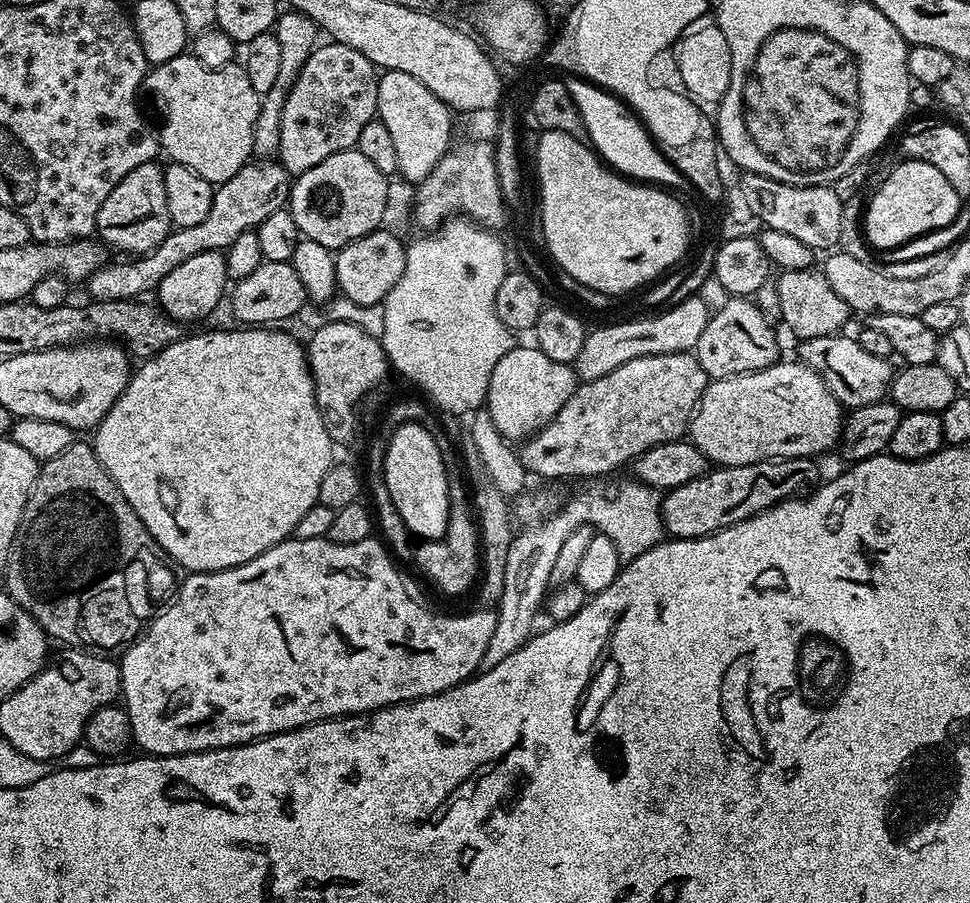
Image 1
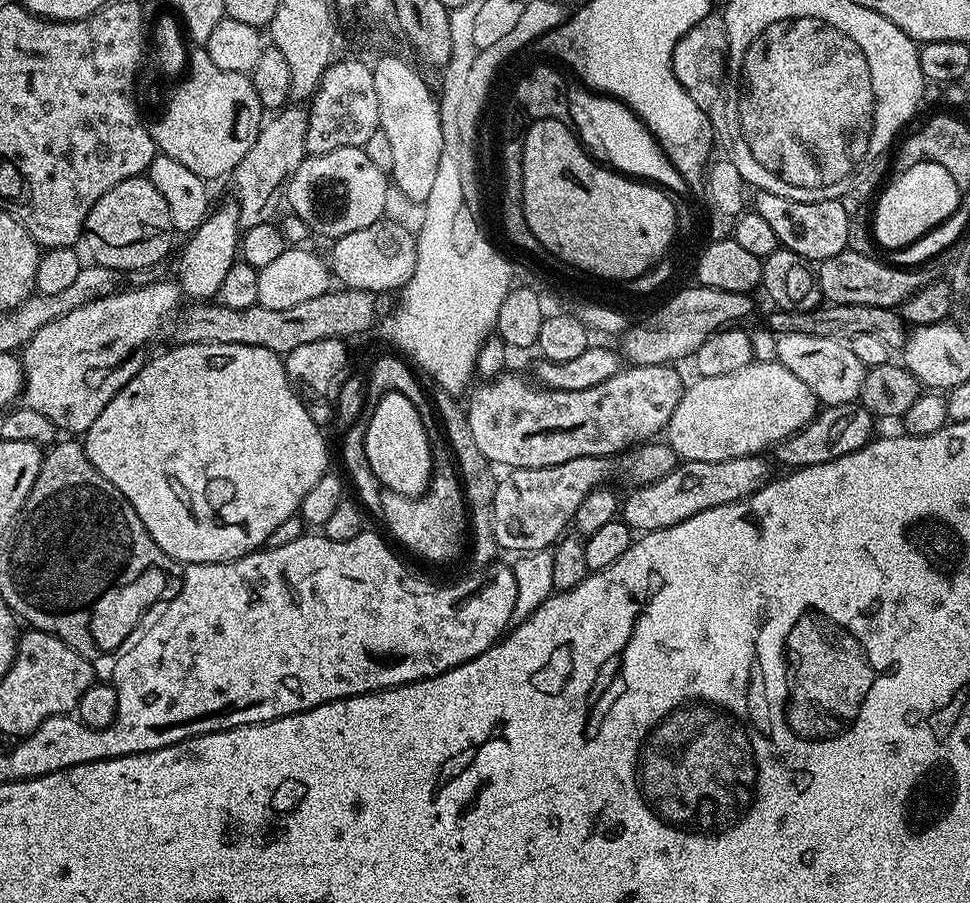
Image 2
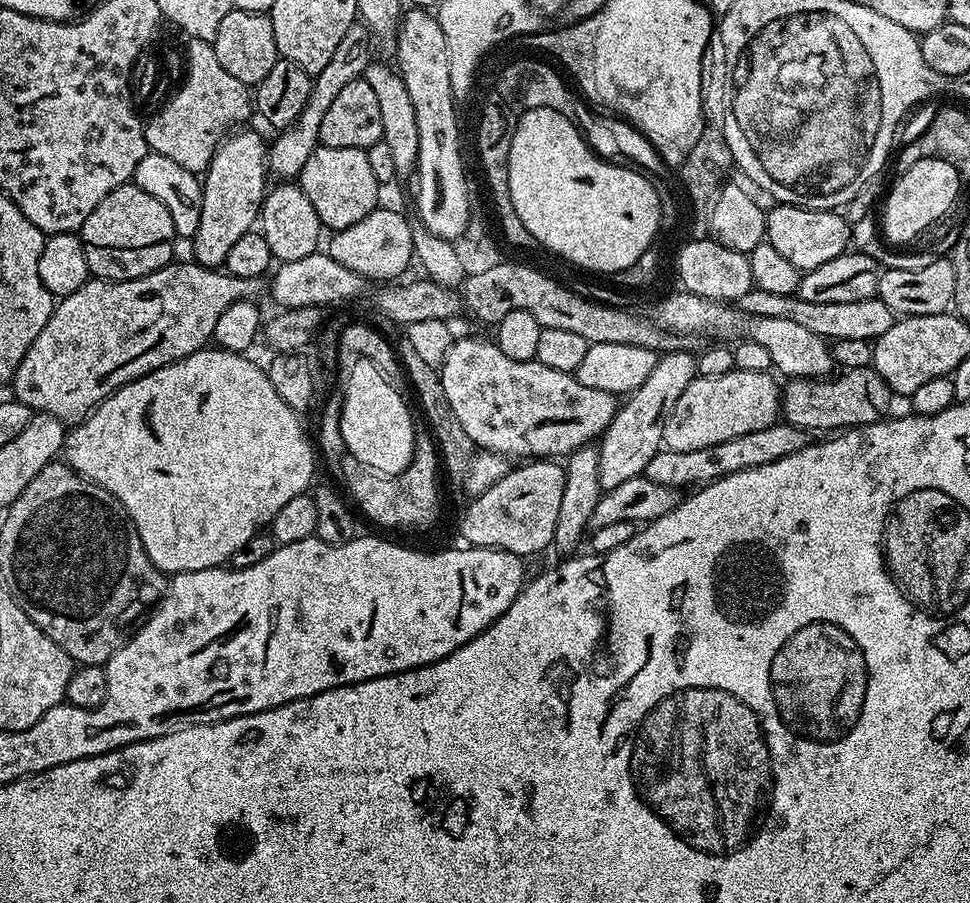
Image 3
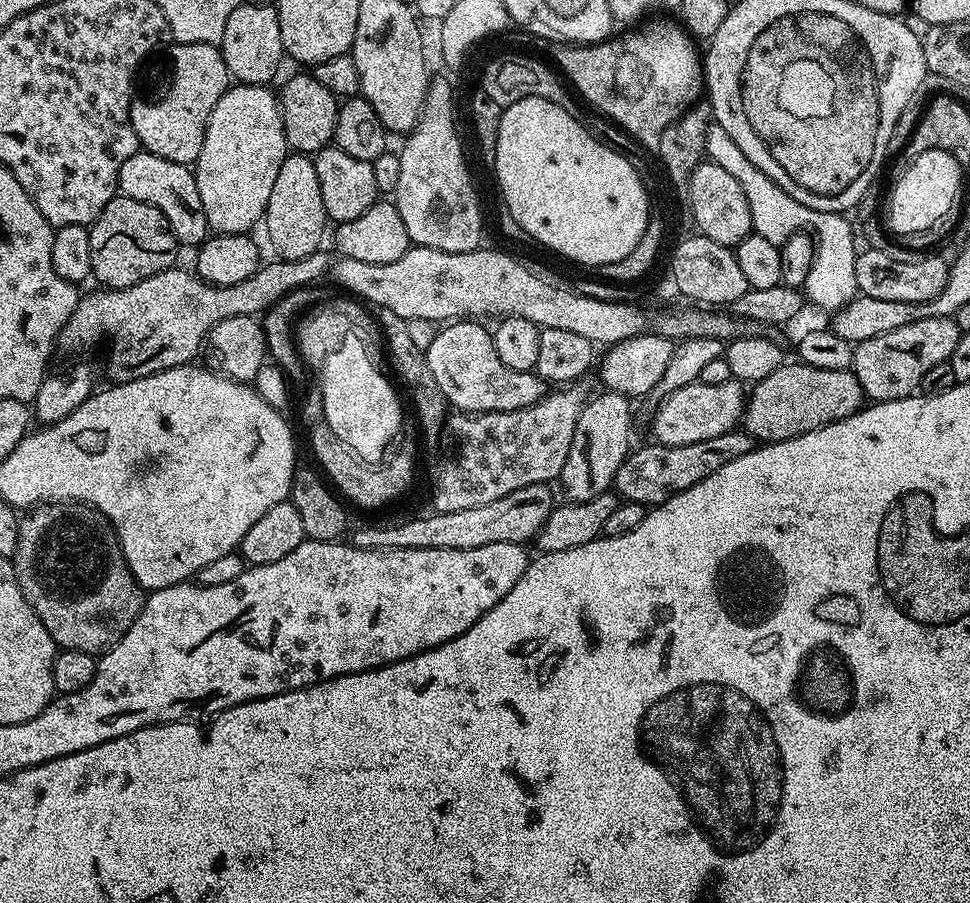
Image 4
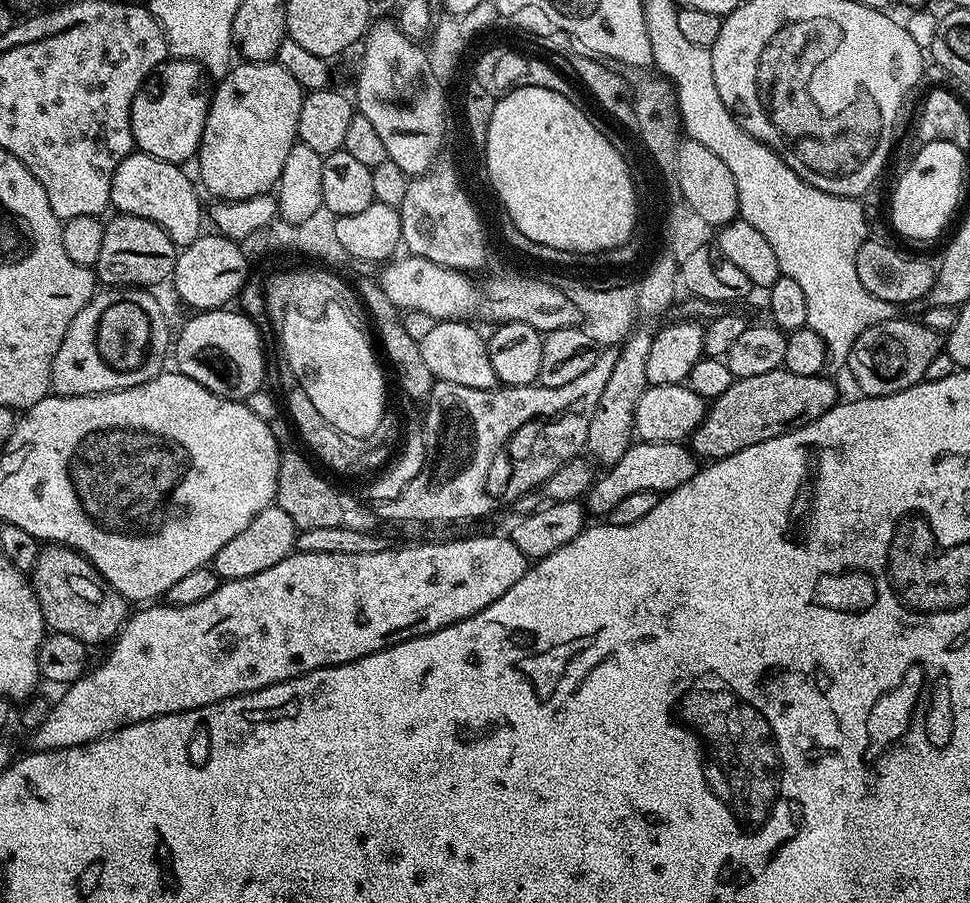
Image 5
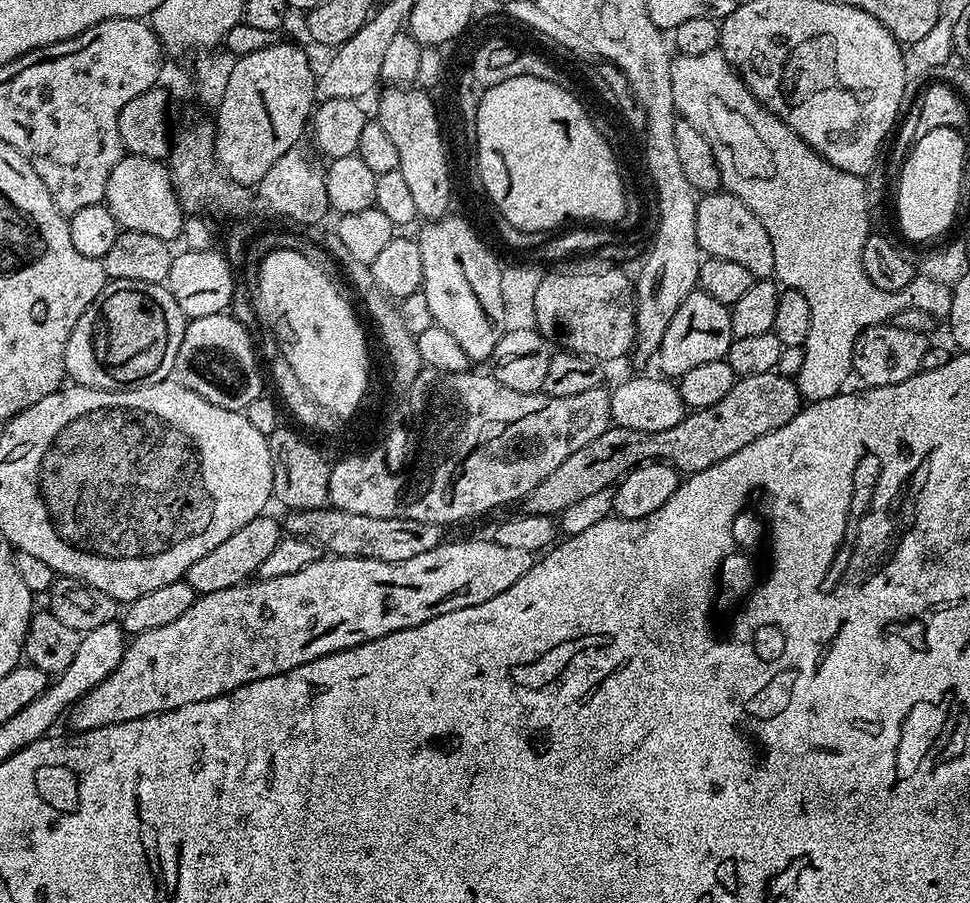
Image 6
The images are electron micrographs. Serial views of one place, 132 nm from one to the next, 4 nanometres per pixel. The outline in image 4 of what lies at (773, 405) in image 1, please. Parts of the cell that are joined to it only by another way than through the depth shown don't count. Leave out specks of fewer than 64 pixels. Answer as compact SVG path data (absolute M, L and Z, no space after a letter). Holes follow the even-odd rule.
M734 379L722 382L722 386L706 386L699 382L682 386L656 404L656 413L652 416L655 443L682 446L690 442L706 442L706 438L718 438L718 434L733 431L741 423L745 403L745 385Z

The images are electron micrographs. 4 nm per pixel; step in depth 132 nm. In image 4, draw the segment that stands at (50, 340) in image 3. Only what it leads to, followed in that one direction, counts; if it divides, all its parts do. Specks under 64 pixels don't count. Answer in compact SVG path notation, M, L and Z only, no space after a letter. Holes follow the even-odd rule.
M321 248L303 259L283 260L276 258L267 261L249 279L235 283L234 286L214 287L201 280L199 276L180 269L180 266L173 266L142 282L135 283L130 288L99 289L100 292L83 295L74 314L71 315L61 332L61 345L70 348L80 348L92 342L108 339L111 342L108 352L108 372L112 380L117 383L124 383L128 380L137 380L140 377L149 376L151 373L161 372L164 369L185 367L189 365L195 355L201 353L209 330L219 321L228 317L255 316L266 312L268 307L280 300L286 293L294 289L313 285L323 275L331 273L335 264L335 255L326 248Z

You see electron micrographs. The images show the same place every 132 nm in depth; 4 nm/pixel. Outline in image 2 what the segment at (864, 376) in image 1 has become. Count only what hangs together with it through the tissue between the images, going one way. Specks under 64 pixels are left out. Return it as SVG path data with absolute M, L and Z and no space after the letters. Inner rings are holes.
M786 332L776 337L779 364L786 366L801 382L806 382L821 405L850 404L859 397L866 369L847 342L834 338L814 338L810 334Z

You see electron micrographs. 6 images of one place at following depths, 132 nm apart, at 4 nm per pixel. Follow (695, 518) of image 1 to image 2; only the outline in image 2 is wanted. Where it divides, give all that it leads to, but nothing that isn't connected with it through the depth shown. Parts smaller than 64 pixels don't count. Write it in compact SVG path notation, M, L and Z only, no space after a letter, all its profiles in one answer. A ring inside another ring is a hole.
M759 455L730 458L722 462L686 460L677 463L675 470L666 474L666 478L633 487L625 500L623 497L622 519L629 528L643 534L678 526L678 522L686 522L686 518L694 518L694 514L702 514L702 510L726 506L735 500L753 496L774 476L773 465L768 465L764 459L763 455Z

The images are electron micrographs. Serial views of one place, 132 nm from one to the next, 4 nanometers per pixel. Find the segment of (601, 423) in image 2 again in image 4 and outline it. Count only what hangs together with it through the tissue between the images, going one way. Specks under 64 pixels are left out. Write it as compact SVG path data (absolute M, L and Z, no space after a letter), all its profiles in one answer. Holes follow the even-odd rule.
M472 318L445 323L426 349L430 370L449 405L456 412L479 414L509 412L543 400L546 395L545 381L535 371L510 370L510 366L498 358L498 350L494 350L492 332L480 324L483 323Z

